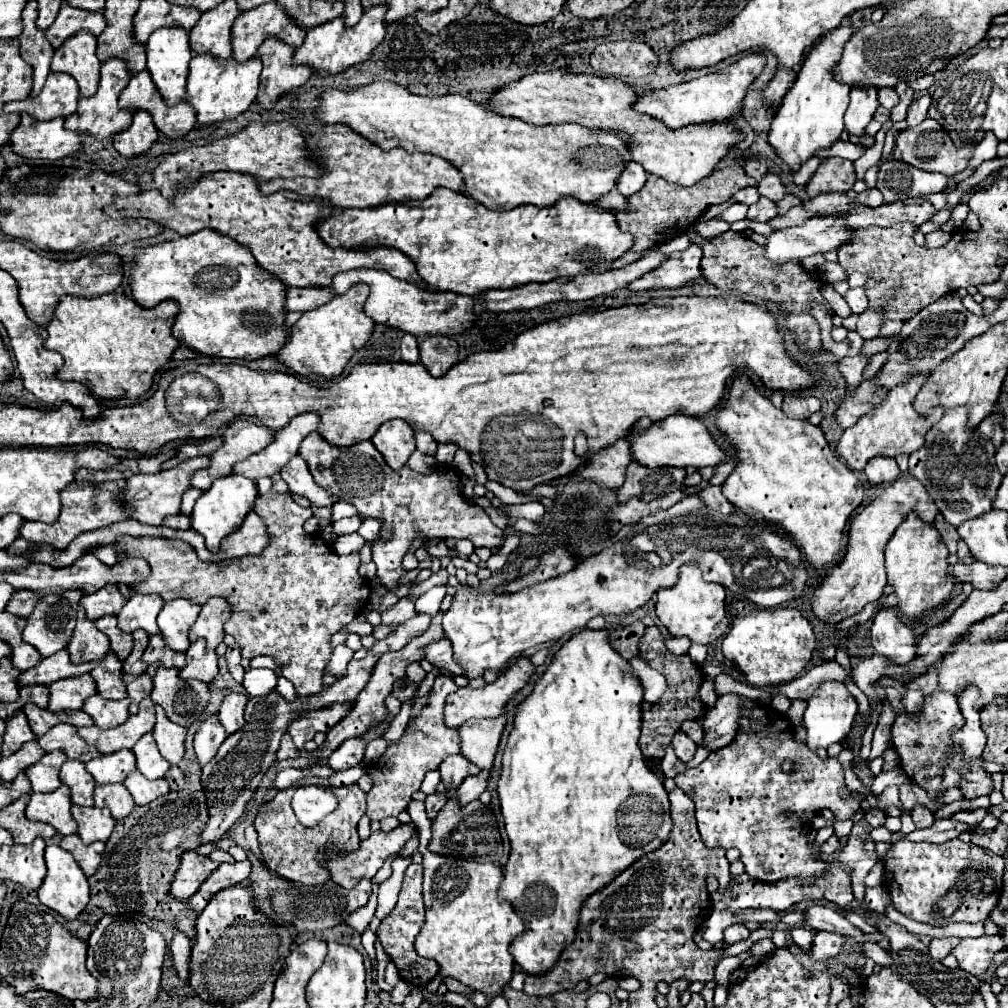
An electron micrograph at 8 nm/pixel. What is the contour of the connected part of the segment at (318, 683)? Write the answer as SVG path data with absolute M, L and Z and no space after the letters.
M269 492L255 500L255 512L267 516L267 530L269 530L269 546L263 550L261 556L243 556L233 562L201 562L195 550L183 540L169 540L169 538L129 538L119 536L115 540L115 550L119 560L127 558L143 558L151 566L151 574L131 586L133 592L139 594L157 594L163 602L171 602L175 598L185 598L189 602L205 604L211 596L221 596L231 606L231 618L225 622L225 632L231 634L243 658L251 656L271 656L273 660L281 662L283 676L293 682L295 692L299 696L317 694L323 690L323 670L329 662L331 636L341 630L345 624L353 622L359 610L369 602L371 586L359 576L357 568L361 564L357 552L339 556L333 552L331 546L325 544L323 538L317 534L307 534L303 524L307 518L313 516L309 508L301 508L293 502L291 494Z

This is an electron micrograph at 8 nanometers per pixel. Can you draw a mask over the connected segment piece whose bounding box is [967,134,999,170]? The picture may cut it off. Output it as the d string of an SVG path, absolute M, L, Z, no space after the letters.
M985 134L983 142L975 148L973 158L971 158L971 162L969 162L967 168L969 168L969 170L975 170L975 168L979 168L985 160L997 158L997 144L999 144L999 140L995 138L995 134Z

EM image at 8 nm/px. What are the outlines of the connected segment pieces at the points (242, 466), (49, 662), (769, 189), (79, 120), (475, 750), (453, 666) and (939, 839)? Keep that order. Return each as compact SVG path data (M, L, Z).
M315 412L295 416L283 430L279 430L275 434L273 444L269 444L261 452L249 456L247 460L235 464L233 474L241 474L251 480L257 480L257 478L273 476L275 472L281 472L281 468L287 466L287 462L299 452L303 438L309 432L317 430L319 422L321 422L321 416Z
M61 650L53 656L41 658L39 666L31 668L31 670L23 670L17 678L19 686L29 686L29 684L51 684L55 680L61 678L71 678L71 676L79 676L85 672L91 672L97 666L97 662L87 662L87 664L71 664L69 662L69 654L67 650Z
M767 172L763 176L763 180L759 182L757 190L759 190L761 196L765 196L765 198L769 198L773 202L779 202L785 196L785 188L781 184L781 178L777 174L771 174L771 172Z
M121 58L105 60L101 64L101 82L99 82L97 94L89 96L89 98L81 96L77 112L73 116L65 118L65 126L69 130L75 130L75 132L89 132L97 138L107 138L107 136L113 136L113 134L129 128L129 124L133 120L133 110L123 110L123 108L117 106L119 94L127 86L129 80L131 80L131 70L127 68L127 62L123 62Z
M505 716L493 720L467 720L459 726L461 738L461 754L479 766L479 770L489 770L493 766L493 758L501 740L501 732L505 726Z
M445 638L427 644L427 648L423 648L423 658L427 662L431 662L437 668L447 668L451 674L461 674L459 664L453 660L453 650L451 650L451 642L447 642Z
M953 818L949 820L937 820L933 826L929 828L917 828L909 834L903 834L903 838L907 840L913 840L913 842L935 842L935 844L943 844L943 842L949 842L953 838L957 838L961 832L969 830L967 824L961 824L961 822L955 822Z

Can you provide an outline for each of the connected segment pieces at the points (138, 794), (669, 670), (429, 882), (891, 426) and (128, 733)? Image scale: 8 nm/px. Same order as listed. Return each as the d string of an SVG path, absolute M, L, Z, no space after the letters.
M133 770L127 778L125 778L125 788L131 792L135 804L149 804L151 800L163 796L169 792L169 784L165 778L157 778L157 780L149 780L145 778L139 770Z
M651 626L651 628L645 630L639 654L645 656L647 662L653 668L657 668L667 680L667 692L663 694L663 698L653 704L649 714L643 714L643 728L641 728L641 742L639 742L645 758L663 758L665 746L671 742L673 734L681 728L681 724L685 720L697 720L705 714L705 704L699 698L701 672L687 654L677 656L677 654L671 654L667 650L665 638L663 638L663 634L657 626Z
M413 800L407 806L407 812L419 830L419 852L423 854L425 868L425 924L415 940L415 950L423 958L433 958L441 966L441 976L451 976L461 984L483 992L487 998L495 998L505 990L513 974L515 960L509 952L509 944L525 930L513 906L499 898L503 872L495 864L455 860L427 852L431 820L425 814L425 804Z
M913 376L907 384L891 388L891 392L887 396L887 402L883 402L873 412L861 416L855 422L855 426L851 426L843 432L835 452L851 470L863 472L865 464L875 456L895 458L897 454L913 454L915 450L919 450L923 446L927 430L943 416L941 410L933 410L933 414L923 418L913 410L913 400L915 400L917 390L923 386L925 380L927 380L927 376Z
M145 698L139 704L139 712L135 716L129 716L125 724L101 730L97 726L89 728L77 728L77 734L91 746L95 746L101 754L111 754L121 748L133 748L135 742L151 732L155 726L155 704L151 698Z

